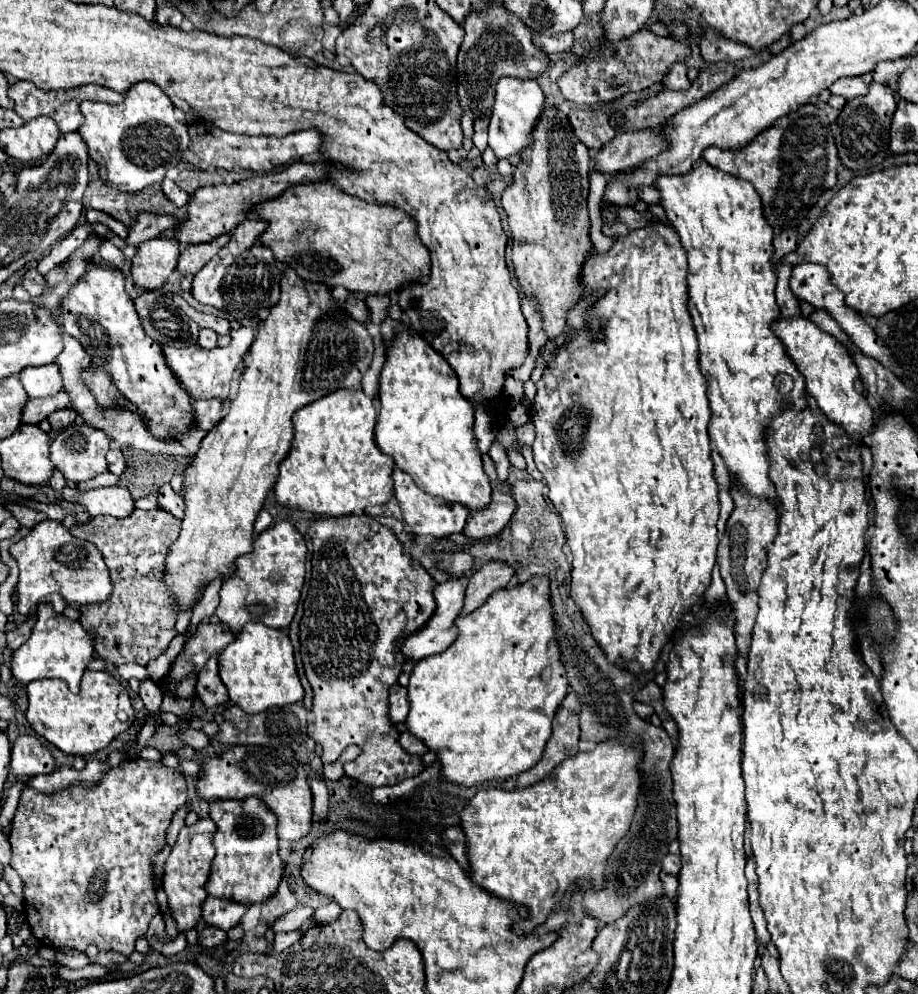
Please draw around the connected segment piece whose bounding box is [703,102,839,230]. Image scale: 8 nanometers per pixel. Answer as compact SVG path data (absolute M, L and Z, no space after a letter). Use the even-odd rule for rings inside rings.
M813 102L779 118L771 128L757 134L745 148L723 150L711 146L703 152L703 158L711 166L751 182L763 200L767 222L773 226L777 220L777 226L783 230L801 226L817 198L837 182L839 158L835 140L825 112Z

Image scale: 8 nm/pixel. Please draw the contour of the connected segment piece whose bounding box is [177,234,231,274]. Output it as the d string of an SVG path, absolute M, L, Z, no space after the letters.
M221 234L219 238L213 238L209 242L191 244L189 248L185 248L181 252L177 270L181 274L197 274L213 256L217 256L217 252L229 242L229 238L231 238L231 234Z

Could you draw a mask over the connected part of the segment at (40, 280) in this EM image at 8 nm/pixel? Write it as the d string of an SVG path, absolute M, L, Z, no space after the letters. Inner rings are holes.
M35 268L33 270L29 270L25 276L23 276L23 280L21 280L21 286L33 296L33 298L37 298L37 296L43 296L45 292L47 292L47 284L45 284L45 276L43 274L39 274Z

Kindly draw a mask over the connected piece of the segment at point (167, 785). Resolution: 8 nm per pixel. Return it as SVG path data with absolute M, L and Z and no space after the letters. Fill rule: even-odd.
M133 758L131 762L123 762L107 772L107 778L103 778L101 784L93 788L71 788L55 794L39 794L37 790L25 788L19 798L19 808L15 812L11 832L9 832L9 842L13 848L11 856L11 866L17 870L25 884L25 914L27 922L31 926L31 932L37 940L45 942L51 948L75 948L75 950L85 950L89 944L95 944L99 950L117 950L125 956L129 956L135 950L135 940L145 936L147 926L151 918L159 912L157 898L155 898L155 874L153 874L153 858L157 852L163 850L165 842L165 830L171 824L173 814L187 802L187 784L181 772L173 772L161 762L147 762L141 758Z

